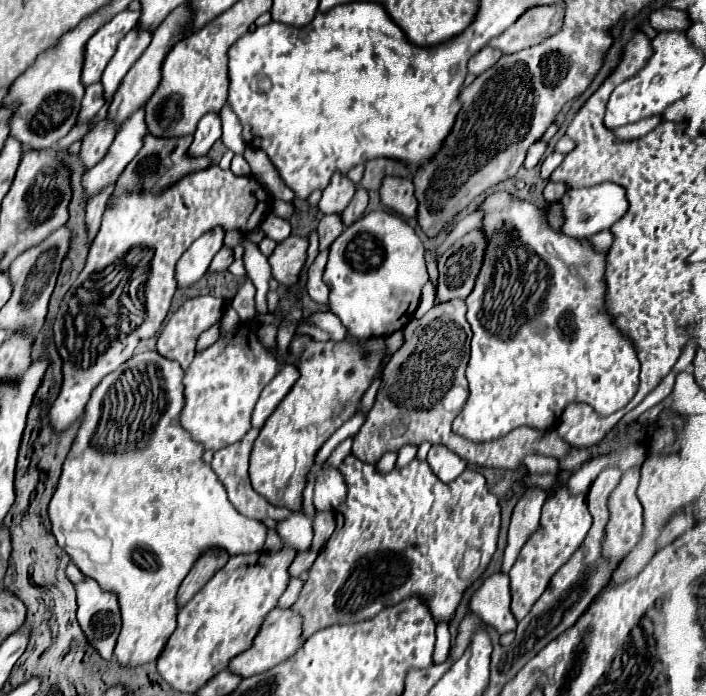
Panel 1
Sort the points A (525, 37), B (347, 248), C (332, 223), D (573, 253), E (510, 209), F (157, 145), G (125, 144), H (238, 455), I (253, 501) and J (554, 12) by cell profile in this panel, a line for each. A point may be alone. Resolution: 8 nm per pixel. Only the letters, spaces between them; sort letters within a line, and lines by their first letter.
A J
B
C
D E
F
G
H I

